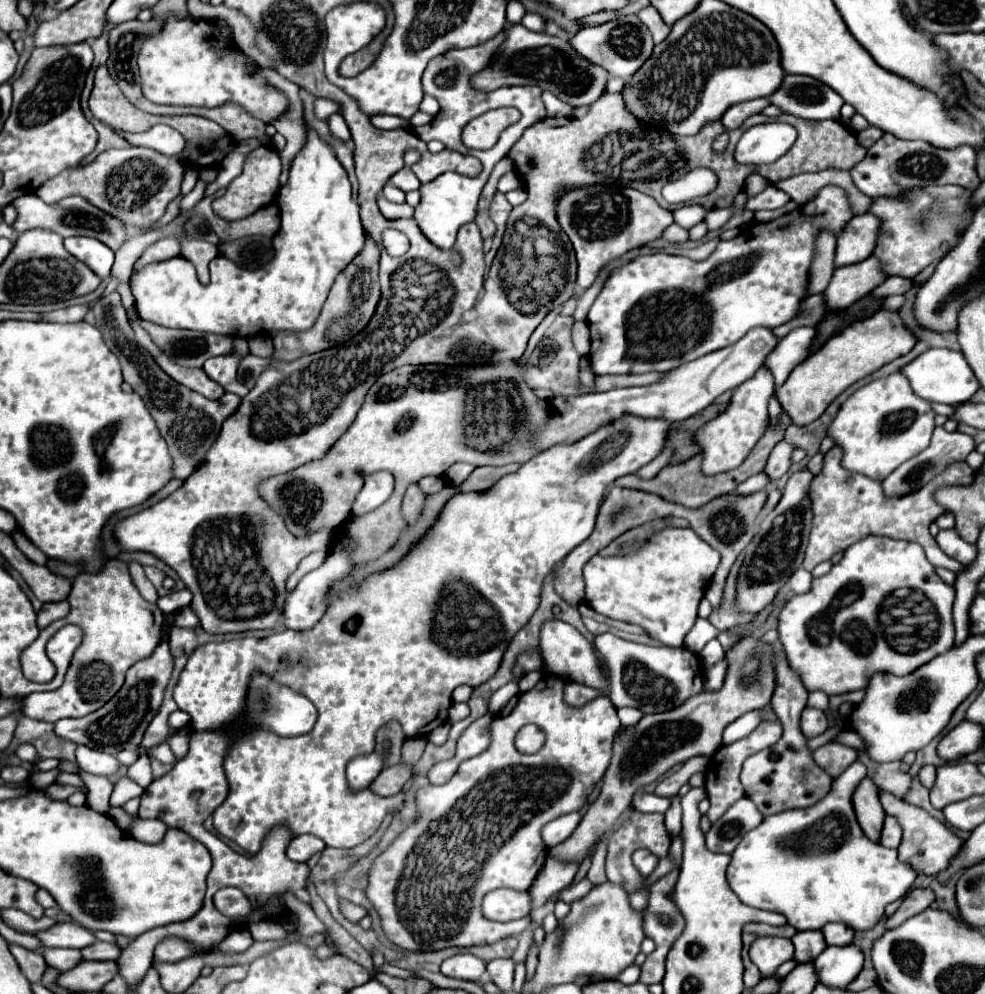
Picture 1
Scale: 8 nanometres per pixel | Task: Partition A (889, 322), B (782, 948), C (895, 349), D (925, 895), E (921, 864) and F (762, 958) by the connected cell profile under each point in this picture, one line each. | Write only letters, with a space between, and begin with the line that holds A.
A C
B F
D
E

